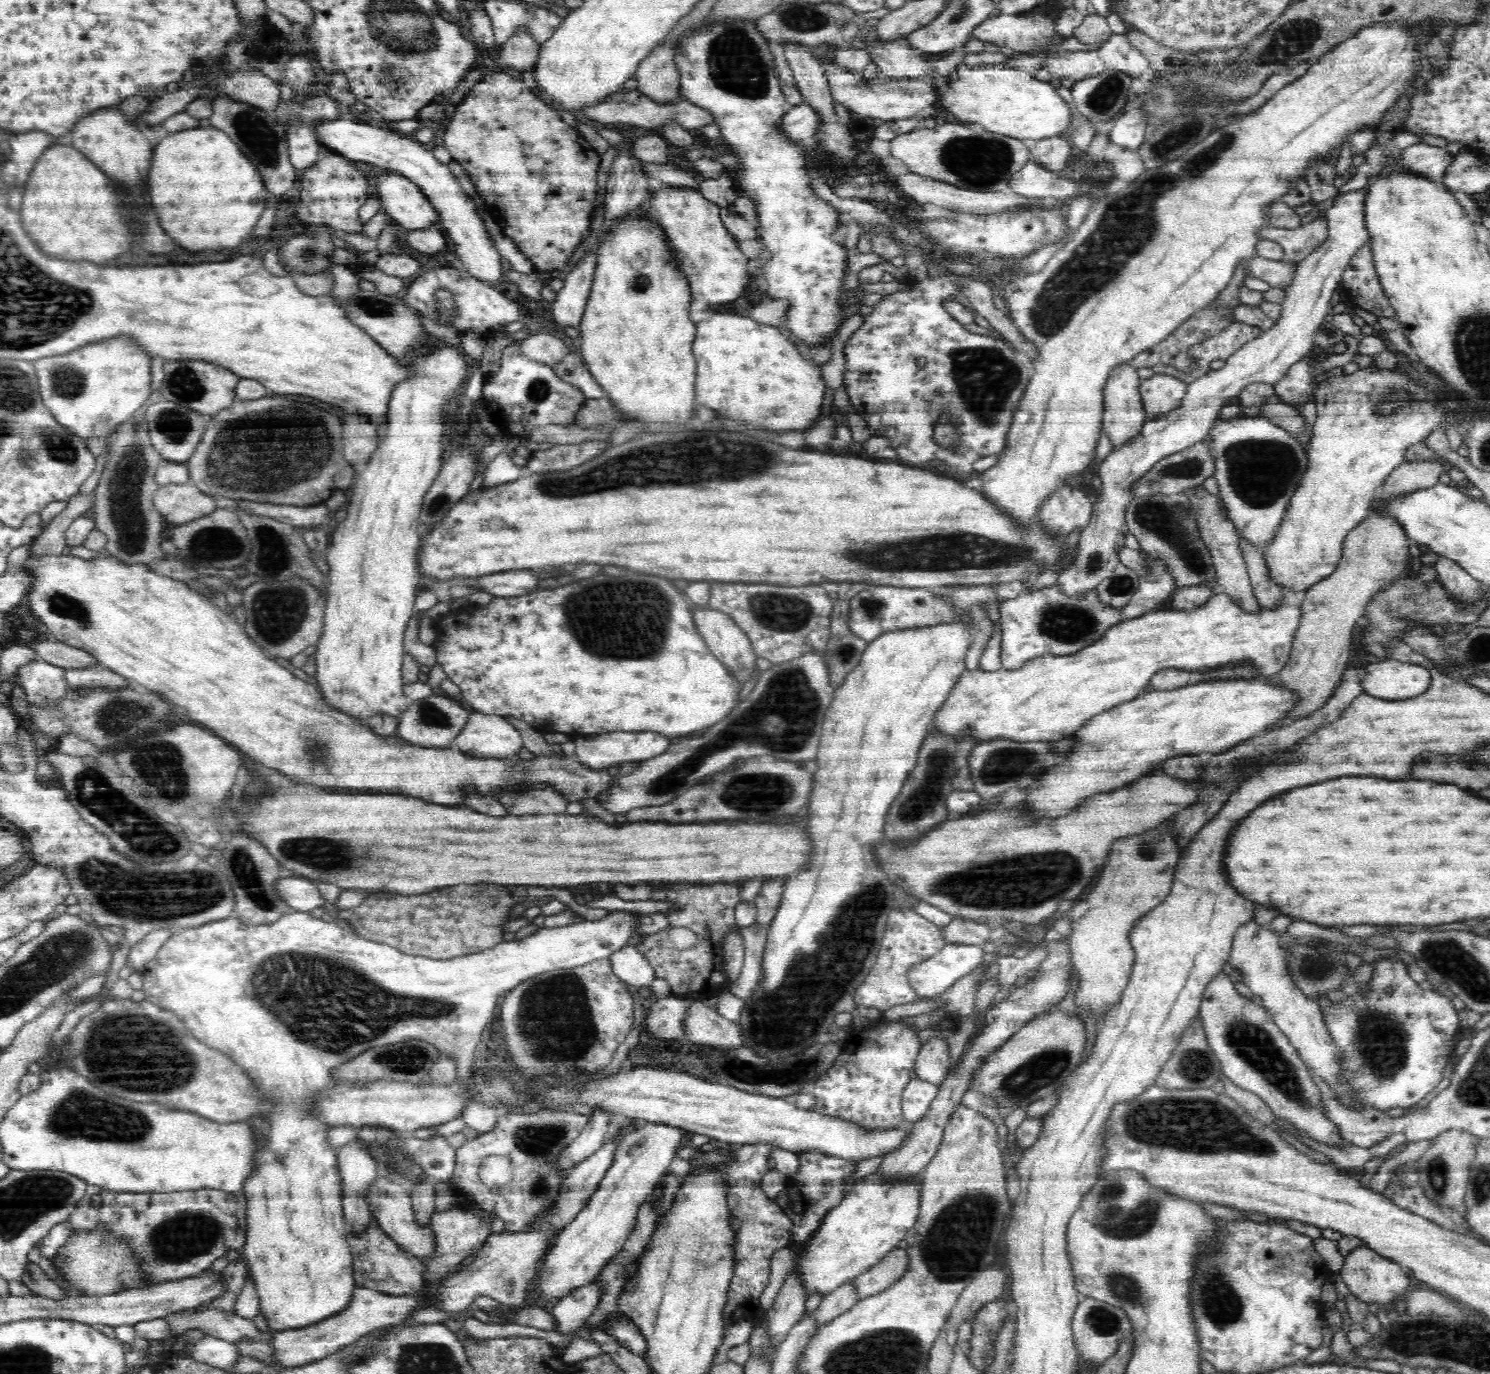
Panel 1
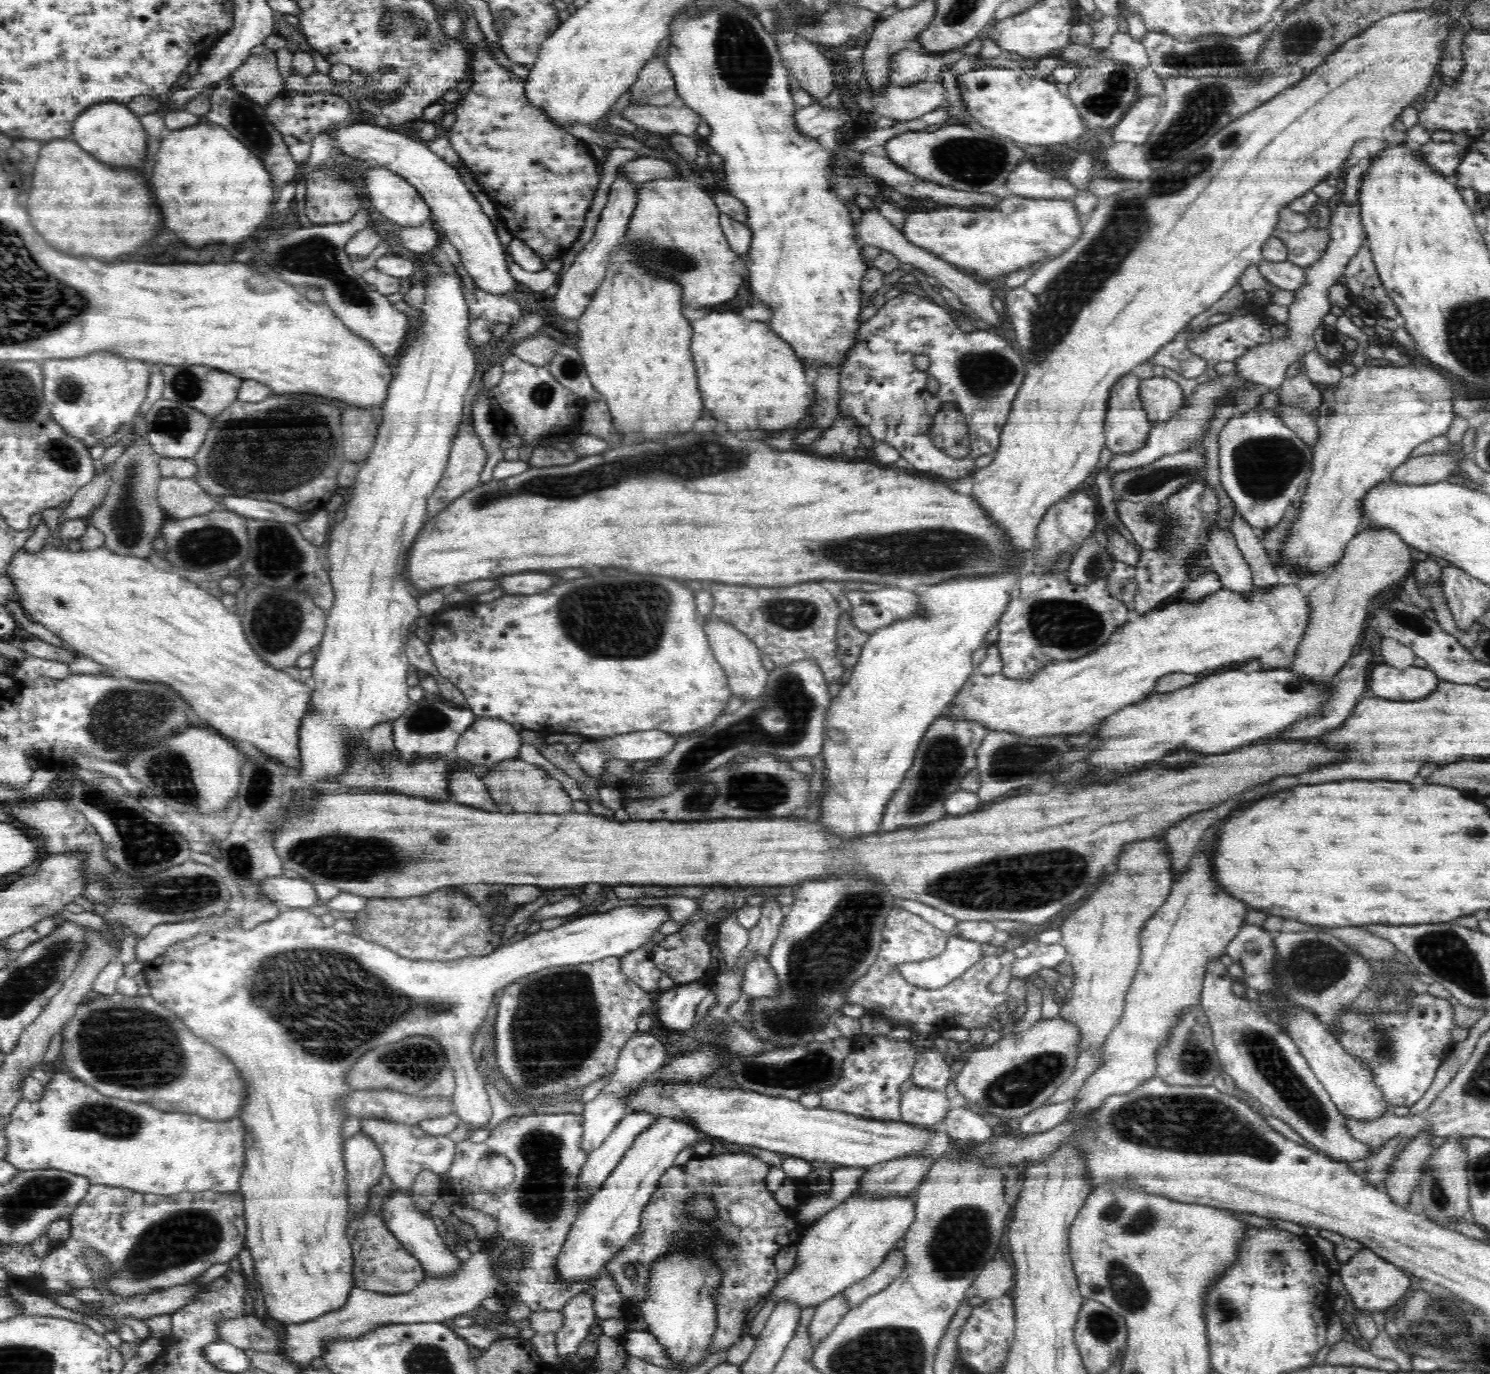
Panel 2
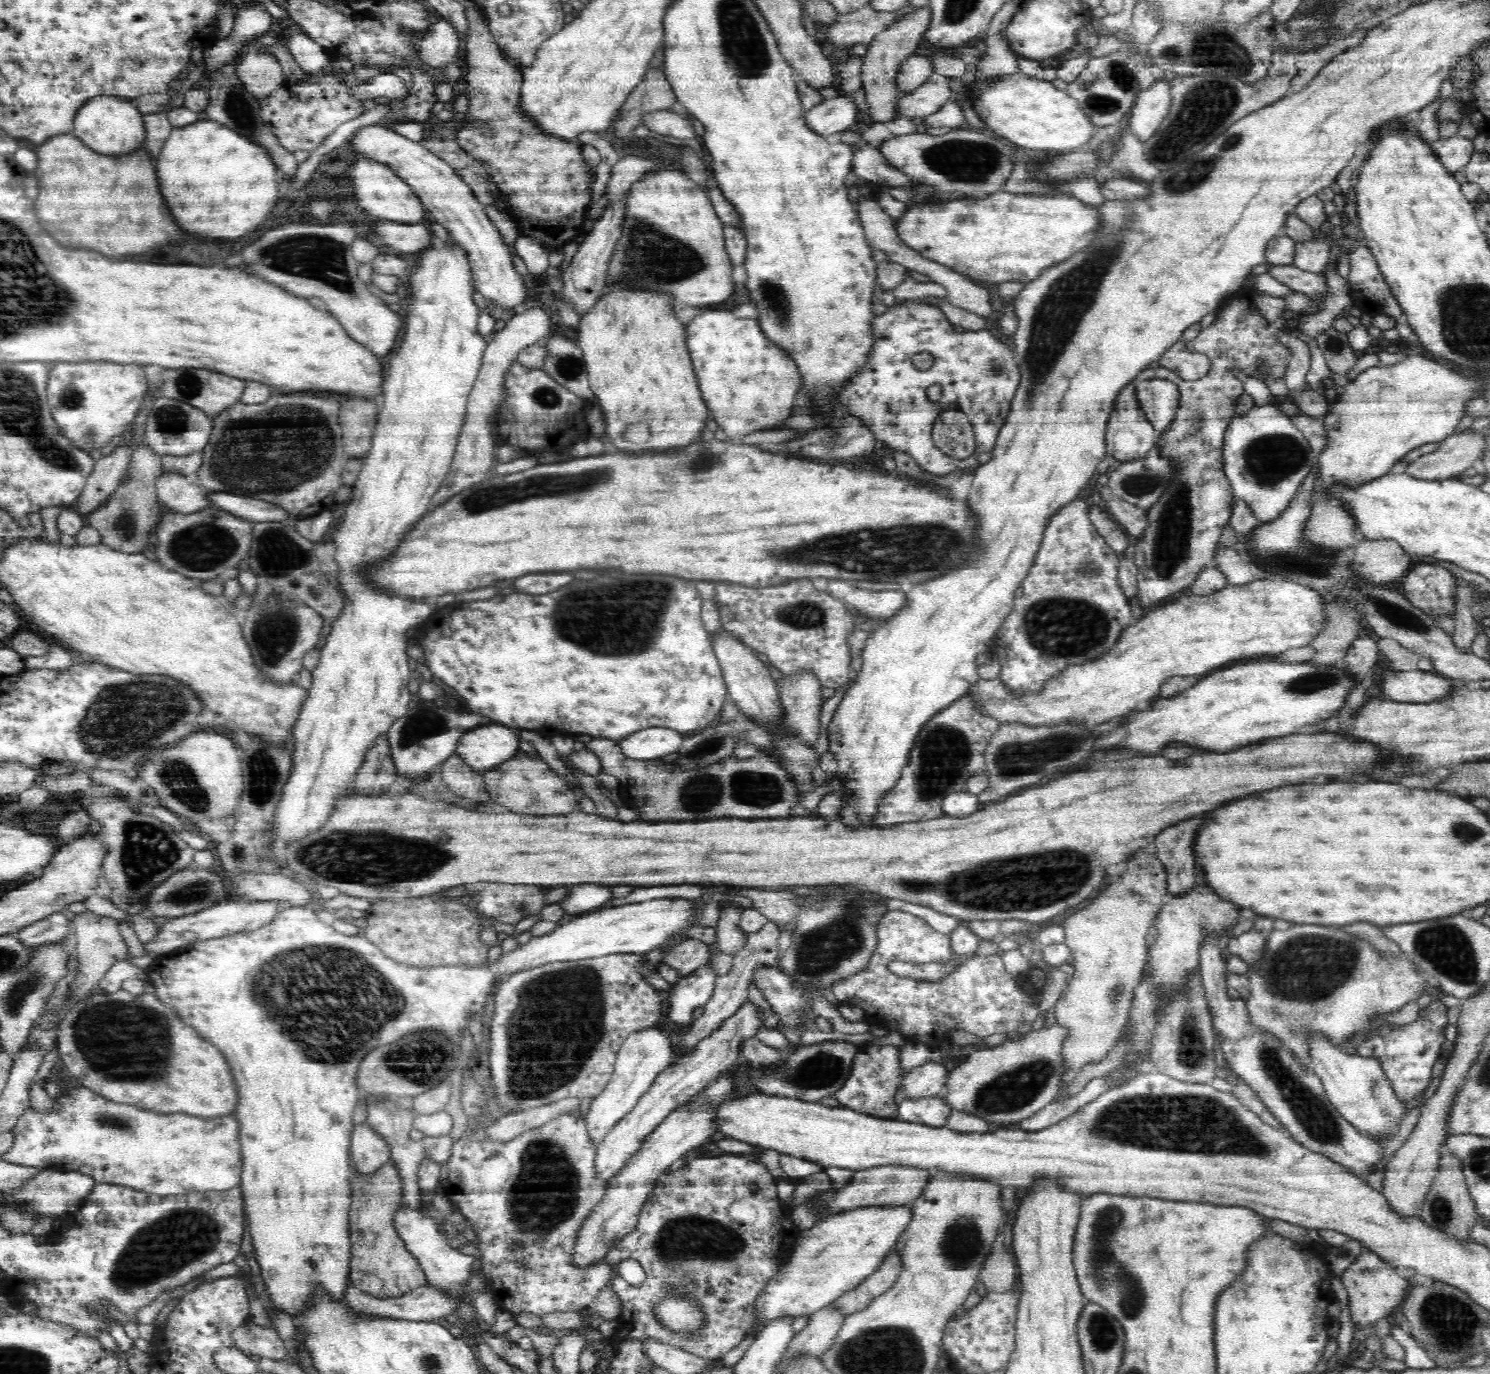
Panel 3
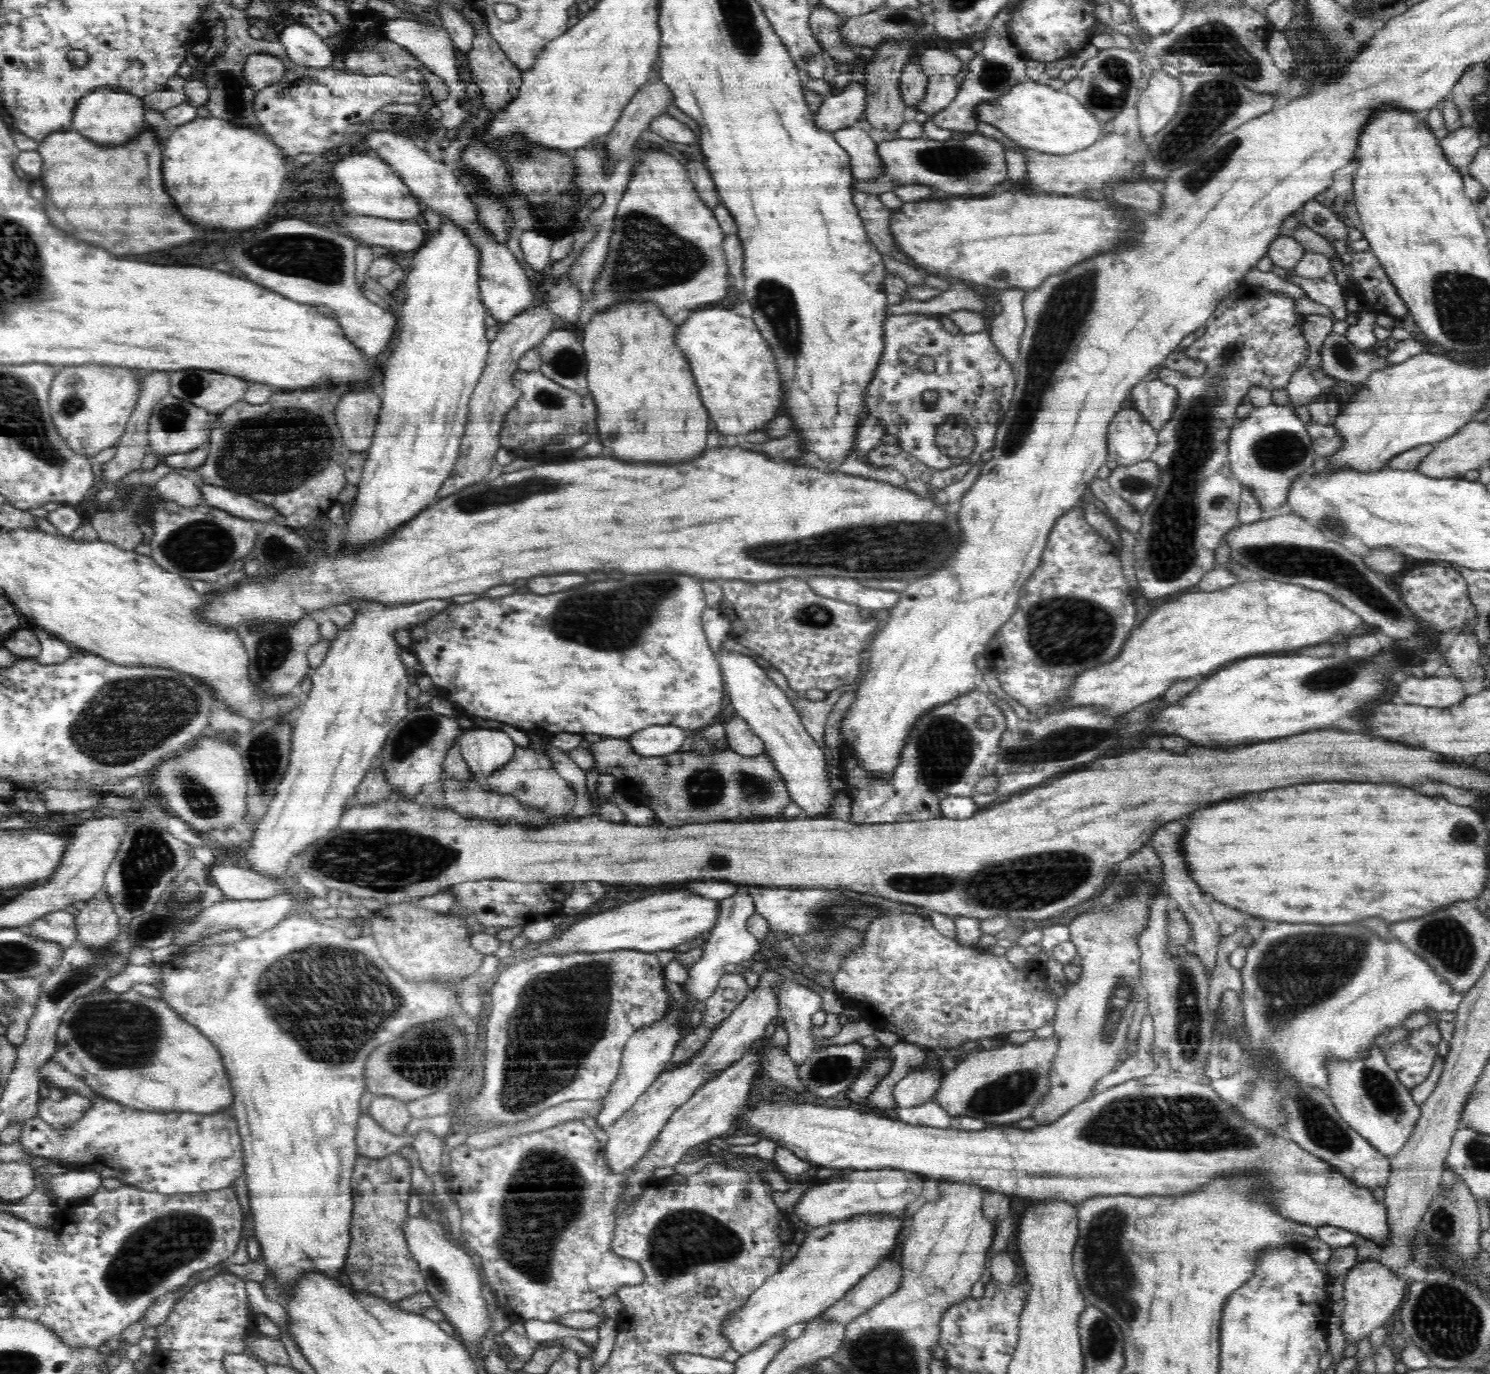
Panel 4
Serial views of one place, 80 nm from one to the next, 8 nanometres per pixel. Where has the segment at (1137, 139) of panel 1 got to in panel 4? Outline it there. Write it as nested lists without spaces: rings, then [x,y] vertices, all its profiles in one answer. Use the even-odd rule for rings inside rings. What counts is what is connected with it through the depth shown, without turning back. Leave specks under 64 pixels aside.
[[[1156,70],[1148,86],[1139,93],[1138,127],[1144,140],[1160,133],[1174,120],[1182,104],[1182,83],[1164,70]]]

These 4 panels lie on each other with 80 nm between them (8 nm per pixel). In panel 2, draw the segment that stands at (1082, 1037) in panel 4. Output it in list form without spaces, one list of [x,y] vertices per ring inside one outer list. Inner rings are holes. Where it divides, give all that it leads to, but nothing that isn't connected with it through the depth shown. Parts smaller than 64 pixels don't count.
[[[1158,840],[1128,844],[1124,846],[1122,856],[1118,856],[1116,860],[1120,872],[1112,876],[1106,875],[1102,886],[1099,886],[1086,902],[1081,902],[1070,910],[1069,917],[1064,919],[1060,926],[1062,933],[1060,943],[1066,949],[1068,960],[1071,961],[1074,969],[1074,986],[1071,989],[1071,999],[1060,1004],[1059,1016],[1080,1029],[1080,1033],[1083,1034],[1082,1042],[1079,1044],[1080,1051],[1100,1050],[1100,1044],[1108,1039],[1109,1034],[1121,1020],[1125,997],[1136,977],[1141,961],[1140,930],[1144,928],[1148,918],[1154,912],[1158,912],[1158,908],[1166,902],[1174,882],[1171,855],[1167,852],[1166,840],[1164,844]]]

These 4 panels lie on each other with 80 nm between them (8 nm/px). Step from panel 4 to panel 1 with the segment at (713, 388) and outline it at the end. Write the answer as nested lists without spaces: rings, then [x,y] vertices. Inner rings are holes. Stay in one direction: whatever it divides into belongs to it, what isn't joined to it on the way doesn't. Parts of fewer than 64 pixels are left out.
[[[714,314],[710,320],[706,320],[706,322],[698,322],[696,324],[696,332],[695,332],[695,339],[693,340],[694,346],[693,346],[693,355],[696,359],[696,402],[698,404],[704,404],[704,406],[708,406],[708,408],[712,408],[712,410],[716,410],[722,418],[730,418],[730,420],[742,420],[742,422],[756,422],[756,424],[760,424],[760,428],[764,428],[764,430],[802,430],[802,428],[810,428],[812,424],[814,424],[814,420],[820,416],[820,410],[825,413],[826,410],[826,404],[822,402],[824,400],[824,393],[826,392],[825,388],[825,382],[822,380],[821,372],[819,371],[819,365],[813,364],[810,360],[806,360],[798,350],[798,346],[794,343],[793,339],[786,335],[779,327],[773,327],[770,325],[764,325],[758,324],[758,322],[754,322],[752,318],[748,316],[738,316],[738,314]]]

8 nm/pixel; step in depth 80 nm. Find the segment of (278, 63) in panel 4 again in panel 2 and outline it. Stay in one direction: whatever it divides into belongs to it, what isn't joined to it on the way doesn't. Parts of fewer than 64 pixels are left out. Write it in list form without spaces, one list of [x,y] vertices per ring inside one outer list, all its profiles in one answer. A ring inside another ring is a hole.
[[[264,44],[255,46],[248,60],[230,76],[238,93],[262,106],[272,102],[284,91],[284,79],[278,72],[276,52]]]

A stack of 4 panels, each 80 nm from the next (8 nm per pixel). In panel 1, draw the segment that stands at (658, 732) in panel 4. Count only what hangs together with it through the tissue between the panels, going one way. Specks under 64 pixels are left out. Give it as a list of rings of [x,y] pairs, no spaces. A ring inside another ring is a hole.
[[[610,732],[576,740],[578,761],[588,768],[606,768],[610,764],[648,760],[666,752],[670,740],[654,732]]]

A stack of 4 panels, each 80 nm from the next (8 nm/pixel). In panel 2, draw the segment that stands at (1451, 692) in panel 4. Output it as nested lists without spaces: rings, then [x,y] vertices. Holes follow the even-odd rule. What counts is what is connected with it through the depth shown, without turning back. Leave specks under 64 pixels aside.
[[[1414,665],[1408,670],[1375,666],[1370,674],[1370,694],[1390,700],[1418,700],[1432,693],[1439,680],[1435,672]]]

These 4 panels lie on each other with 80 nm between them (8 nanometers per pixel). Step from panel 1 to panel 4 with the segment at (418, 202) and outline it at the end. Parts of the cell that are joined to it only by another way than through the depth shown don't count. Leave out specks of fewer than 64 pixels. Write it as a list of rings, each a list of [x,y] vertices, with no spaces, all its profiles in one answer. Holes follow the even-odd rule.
[[[364,154],[364,156],[342,158],[334,166],[331,178],[338,186],[340,198],[338,204],[346,212],[390,220],[414,218],[416,214],[420,214],[418,199],[414,198],[414,195],[410,196],[410,190],[406,188],[407,184],[402,184],[402,179],[398,178],[398,174],[394,174],[394,171],[390,170],[389,164],[378,156]]]

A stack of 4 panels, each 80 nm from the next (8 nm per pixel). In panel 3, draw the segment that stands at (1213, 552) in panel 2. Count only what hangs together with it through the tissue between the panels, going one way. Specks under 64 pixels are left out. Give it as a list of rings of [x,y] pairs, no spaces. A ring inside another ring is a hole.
[[[1217,547],[1213,565],[1226,575],[1230,585],[1245,585],[1258,578],[1254,566],[1240,558],[1234,547]]]

